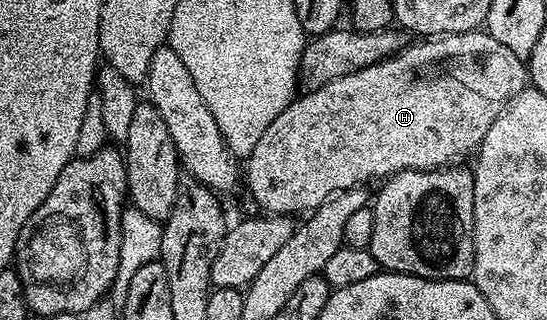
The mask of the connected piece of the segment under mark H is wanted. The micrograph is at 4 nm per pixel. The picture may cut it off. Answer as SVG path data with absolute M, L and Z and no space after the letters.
M470 30L464 34L431 36L426 40L416 42L419 42L416 46L404 45L403 49L392 58L385 58L369 68L361 68L356 74L341 76L321 88L300 93L295 101L287 105L285 112L281 112L281 116L273 120L273 124L265 128L261 140L257 140L253 152L245 159L245 186L247 182L246 189L259 205L260 211L268 215L299 216L302 210L313 212L322 202L329 201L342 190L354 190L360 184L367 184L363 182L371 182L374 178L386 180L393 174L400 174L403 170L437 170L462 163L478 151L481 140L485 140L485 132L493 128L493 120L497 120L497 116L501 116L501 112L508 106L511 99L516 98L528 85L528 63L518 58L513 52L509 52L505 44L497 44L497 40L493 40L493 36L486 32Z

